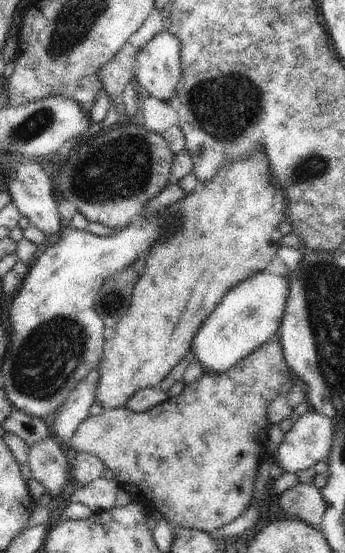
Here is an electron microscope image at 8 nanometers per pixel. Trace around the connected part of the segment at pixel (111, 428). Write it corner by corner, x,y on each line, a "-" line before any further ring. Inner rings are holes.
282,340
266,342
262,346
258,346
254,352
250,352
248,356
244,356
244,360
240,360
236,366
232,366
226,374
214,374
214,372
206,372
204,370
201,378
185,385
184,390
178,396
170,397
162,404
158,404
158,406
154,406
154,408
150,408
146,412
134,412
132,408
128,408
125,405
124,407
106,408
102,414
90,414
78,426
74,436
72,436
72,440
70,440
70,444
66,448
70,454
86,452
96,456
96,458
100,458
109,475
121,485
121,490
126,491
136,503
160,513
170,524
182,526
186,529
200,530
207,533
212,532
237,520
251,505
259,461
266,453
266,447
268,446
267,432
271,426
270,422
268,422
268,406
272,404
272,400
279,396
281,386
293,379
291,372
292,370
288,368
288,364
284,360

